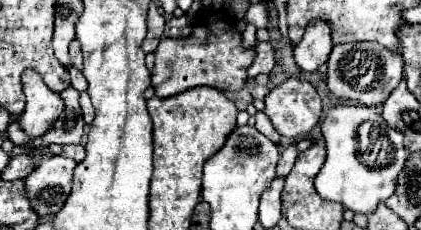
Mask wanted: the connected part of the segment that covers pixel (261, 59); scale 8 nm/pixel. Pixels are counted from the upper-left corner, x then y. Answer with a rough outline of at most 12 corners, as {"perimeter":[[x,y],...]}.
{"perimeter":[[269,42],[255,44],[255,62],[247,68],[251,78],[271,74],[275,52]]}

